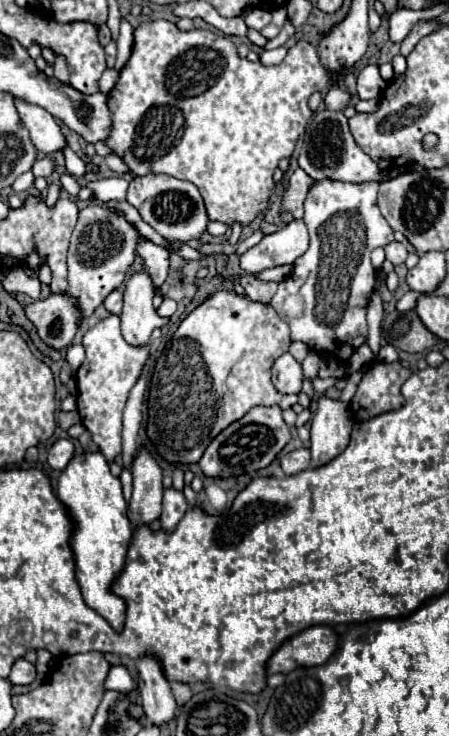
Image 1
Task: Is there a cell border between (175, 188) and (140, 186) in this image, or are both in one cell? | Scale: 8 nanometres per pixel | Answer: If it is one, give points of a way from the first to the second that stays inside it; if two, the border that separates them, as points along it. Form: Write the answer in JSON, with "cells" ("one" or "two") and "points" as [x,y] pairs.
{"cells":"one","points":[[157,182]]}

